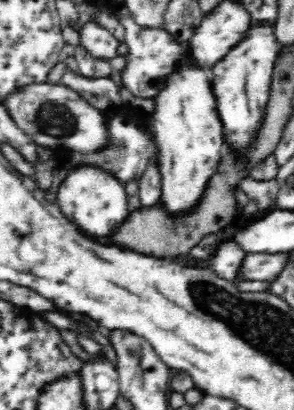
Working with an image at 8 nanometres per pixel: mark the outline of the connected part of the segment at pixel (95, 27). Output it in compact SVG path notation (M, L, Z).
M91 21L84 23L80 29L80 41L93 57L105 61L117 57L117 49L121 45L121 41L109 30Z

